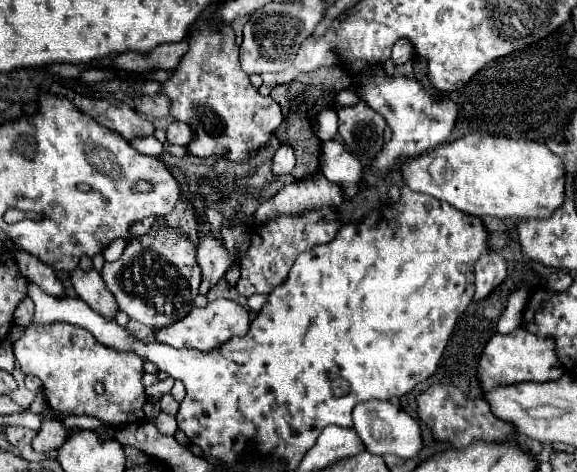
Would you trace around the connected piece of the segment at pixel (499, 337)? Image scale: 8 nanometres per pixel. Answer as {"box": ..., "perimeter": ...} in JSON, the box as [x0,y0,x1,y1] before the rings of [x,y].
{"box":[478,327,560,391],"perimeter":[[[518,327],[508,335],[496,333],[486,343],[478,361],[478,381],[486,391],[492,391],[498,385],[524,383],[524,381],[552,381],[558,377],[560,377],[560,361],[556,357],[552,339],[542,339],[542,337],[538,339],[524,327]]]}

